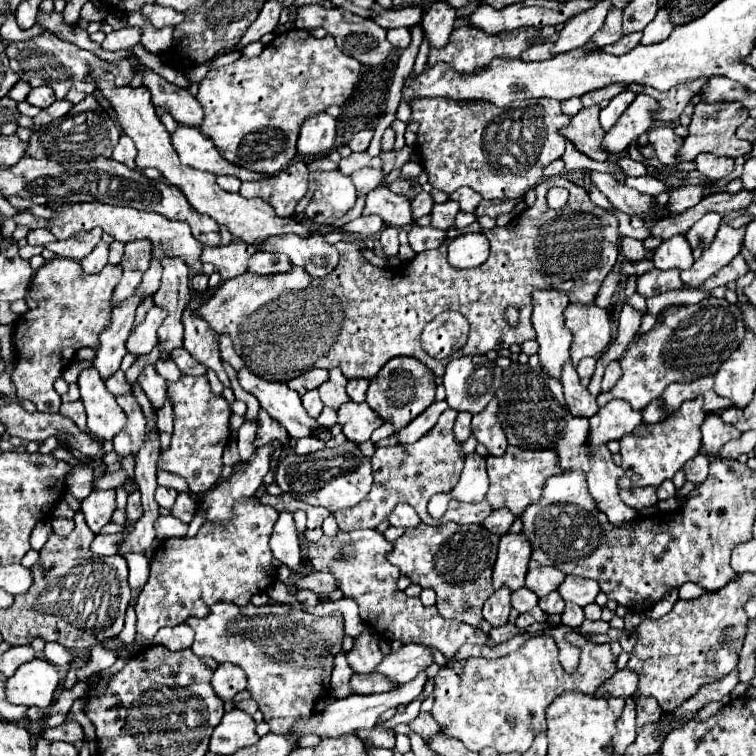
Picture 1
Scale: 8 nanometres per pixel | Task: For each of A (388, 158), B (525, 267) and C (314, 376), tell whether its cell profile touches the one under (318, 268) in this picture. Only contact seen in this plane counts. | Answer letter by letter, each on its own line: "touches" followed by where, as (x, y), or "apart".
A: apart
B: touches (323, 275)
C: apart

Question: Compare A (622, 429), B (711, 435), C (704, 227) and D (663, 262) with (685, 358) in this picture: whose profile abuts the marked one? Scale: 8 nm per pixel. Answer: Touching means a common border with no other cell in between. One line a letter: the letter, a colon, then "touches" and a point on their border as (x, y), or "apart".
A: touches (628, 403)
B: apart
C: apart
D: apart

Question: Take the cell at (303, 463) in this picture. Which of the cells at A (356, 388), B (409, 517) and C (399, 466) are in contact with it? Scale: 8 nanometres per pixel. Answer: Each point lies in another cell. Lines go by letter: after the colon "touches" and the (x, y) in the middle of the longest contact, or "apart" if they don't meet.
A: apart
B: apart
C: touches (368, 492)

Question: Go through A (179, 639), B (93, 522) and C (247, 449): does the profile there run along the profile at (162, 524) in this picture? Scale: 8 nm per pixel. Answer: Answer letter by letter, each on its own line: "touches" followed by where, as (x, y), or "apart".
A: apart
B: apart
C: apart

